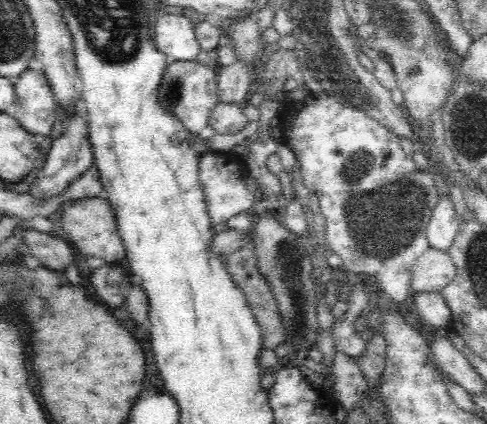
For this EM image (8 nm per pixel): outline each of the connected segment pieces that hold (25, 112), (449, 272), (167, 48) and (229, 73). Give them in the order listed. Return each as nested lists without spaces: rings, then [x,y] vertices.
[[[26,69],[13,79],[16,93],[14,117],[30,134],[50,136],[57,104],[43,71]]]
[[[426,249],[411,273],[411,288],[417,292],[439,292],[453,282],[456,266],[448,251]]]
[[[186,14],[158,16],[153,24],[155,47],[166,56],[166,64],[194,61],[199,50],[195,20]]]
[[[241,60],[217,69],[218,102],[243,106],[253,91],[252,79],[254,76],[251,76],[251,66]]]

